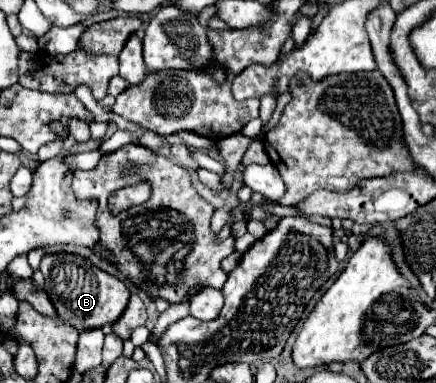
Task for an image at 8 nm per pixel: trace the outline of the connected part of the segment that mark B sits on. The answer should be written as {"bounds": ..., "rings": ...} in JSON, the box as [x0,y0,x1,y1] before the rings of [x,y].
{"bounds":[39,253,131,331],"rings":[[[73,253],[43,255],[39,269],[45,277],[45,291],[49,293],[59,313],[59,319],[63,323],[77,327],[79,331],[113,323],[127,307],[131,295],[129,287],[119,277],[105,273],[103,269],[95,267],[91,261],[83,259],[81,255],[73,255]]]}

